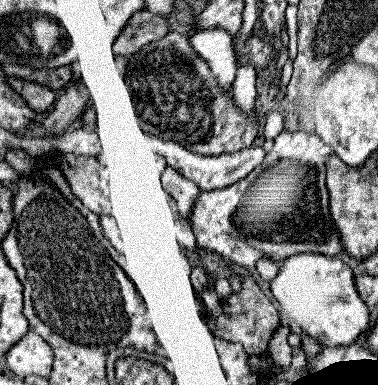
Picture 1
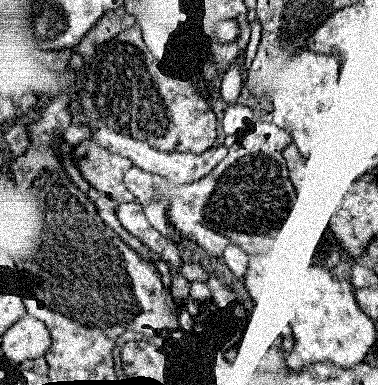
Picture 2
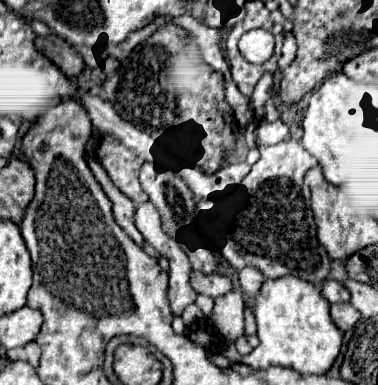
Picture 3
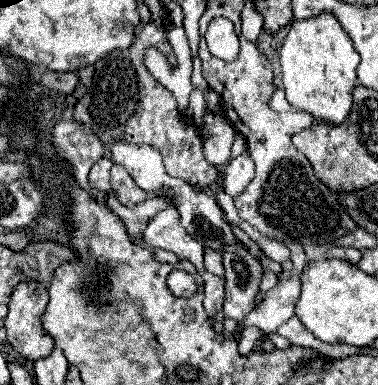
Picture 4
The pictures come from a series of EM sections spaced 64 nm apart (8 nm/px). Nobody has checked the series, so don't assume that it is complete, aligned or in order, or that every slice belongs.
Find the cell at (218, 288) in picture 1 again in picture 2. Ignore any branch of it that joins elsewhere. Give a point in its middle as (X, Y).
(199, 292)

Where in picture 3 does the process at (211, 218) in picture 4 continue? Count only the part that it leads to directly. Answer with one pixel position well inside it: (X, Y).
(177, 207)

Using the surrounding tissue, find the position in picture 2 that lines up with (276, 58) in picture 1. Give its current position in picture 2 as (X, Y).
(230, 64)

